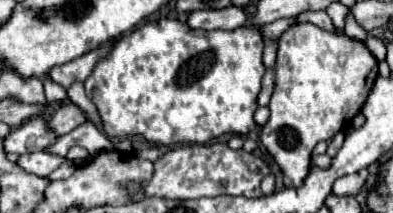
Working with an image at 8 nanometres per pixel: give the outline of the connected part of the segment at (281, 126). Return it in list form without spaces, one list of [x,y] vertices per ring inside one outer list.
[[[313,23],[291,25],[277,45],[271,117],[261,129],[261,143],[279,163],[285,185],[297,187],[309,173],[313,147],[323,139],[333,139],[361,111],[377,77],[377,59],[363,41],[323,31]]]

